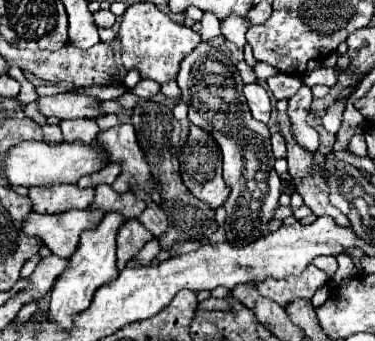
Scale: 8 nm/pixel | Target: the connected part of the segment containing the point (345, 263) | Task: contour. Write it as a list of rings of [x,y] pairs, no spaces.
[[[339,254],[336,256],[336,259],[338,262],[338,269],[333,281],[335,285],[341,286],[347,283],[351,278],[358,275],[358,270],[350,256],[346,254]]]

